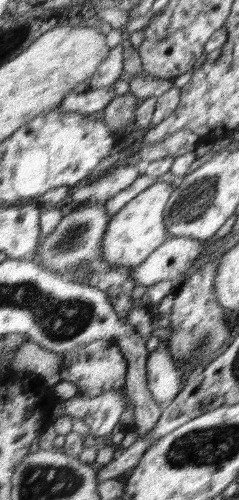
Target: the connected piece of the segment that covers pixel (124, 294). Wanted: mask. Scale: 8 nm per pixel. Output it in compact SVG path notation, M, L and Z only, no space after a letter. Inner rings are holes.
M94 202L81 205L65 216L52 234L41 236L41 245L35 258L46 268L109 293L122 320L127 323L128 314L141 302L132 297L132 292L138 285L133 277L133 267L110 264L105 257L104 240L113 222L114 216L108 214L104 204Z

